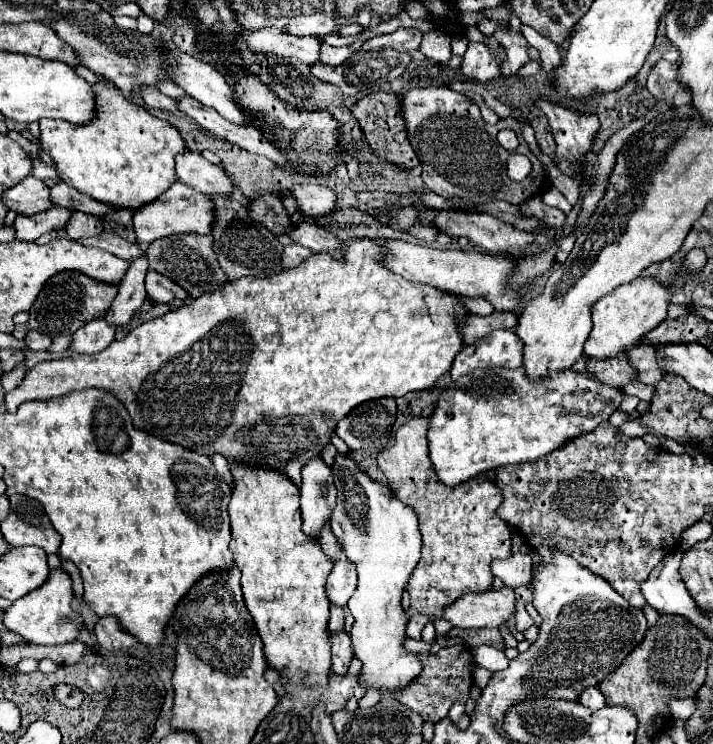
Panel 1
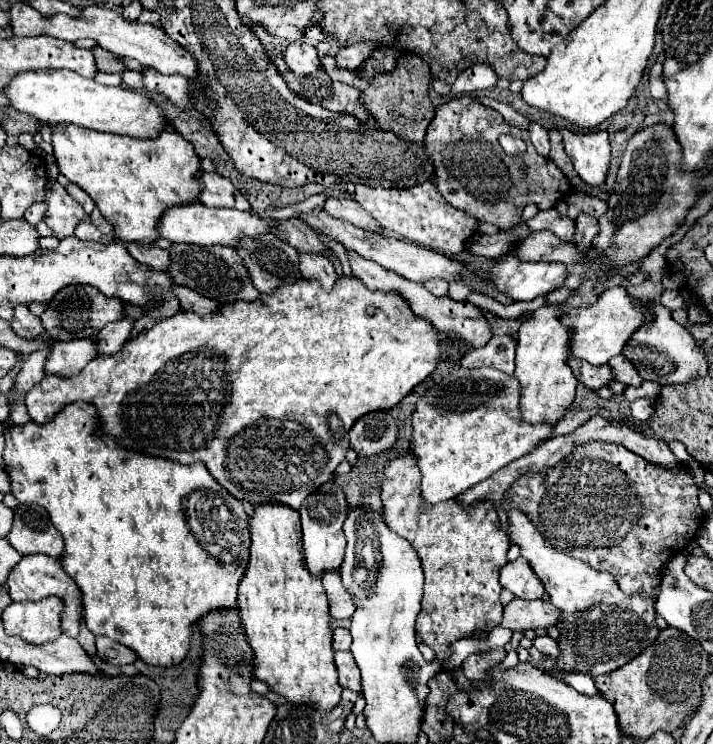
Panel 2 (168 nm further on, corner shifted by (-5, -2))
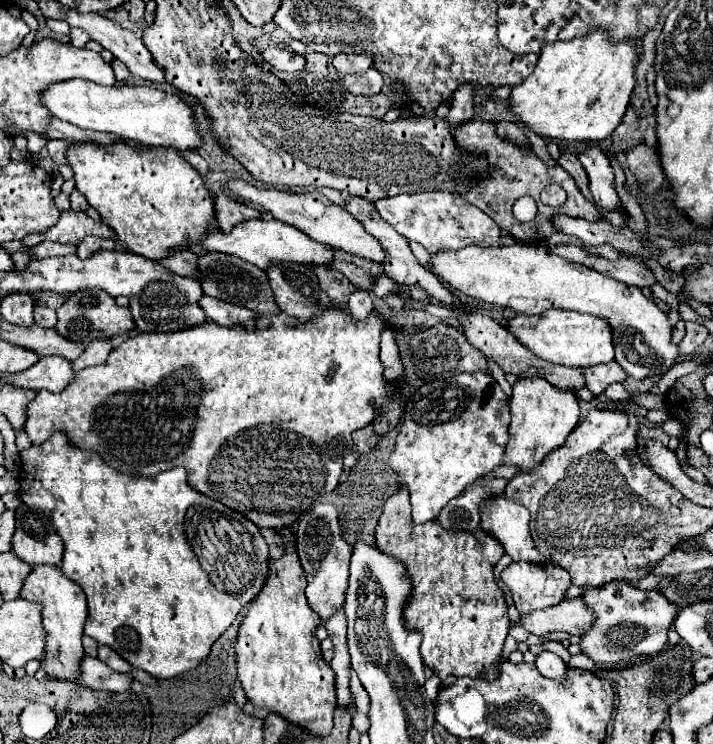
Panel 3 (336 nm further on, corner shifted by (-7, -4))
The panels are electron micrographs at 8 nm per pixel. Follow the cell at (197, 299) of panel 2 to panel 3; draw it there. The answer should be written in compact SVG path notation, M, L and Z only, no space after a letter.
M204 295L200 299L200 307L208 315L208 319L218 323L218 325L224 325L224 327L244 325L246 331L252 331L256 327L258 315L252 313L250 309L244 309L244 307L238 307L238 305L232 305L232 303L208 297L208 295Z

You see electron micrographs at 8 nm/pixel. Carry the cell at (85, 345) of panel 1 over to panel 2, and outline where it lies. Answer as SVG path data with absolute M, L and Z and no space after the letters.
M94 337L72 339L66 343L54 343L50 359L44 367L46 373L54 375L76 375L98 355L98 341Z

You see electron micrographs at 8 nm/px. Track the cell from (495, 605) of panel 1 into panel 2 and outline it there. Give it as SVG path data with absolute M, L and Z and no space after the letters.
M514 597L504 607L504 617L500 621L502 627L512 631L526 631L534 627L550 627L558 621L558 609L552 607L548 601L526 601L520 597Z

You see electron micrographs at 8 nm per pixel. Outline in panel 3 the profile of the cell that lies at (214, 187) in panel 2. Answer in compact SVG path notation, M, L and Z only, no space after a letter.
M218 195L216 197L216 215L218 215L218 225L224 233L230 233L240 221L248 221L248 219L256 219L260 217L260 211L236 203L232 199L228 199L226 195Z

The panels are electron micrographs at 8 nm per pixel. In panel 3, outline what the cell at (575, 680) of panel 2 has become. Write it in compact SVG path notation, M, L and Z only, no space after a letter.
M542 651L538 655L536 667L544 677L554 679L554 681L564 679L564 673L566 673L566 663L556 653L550 653L550 651Z

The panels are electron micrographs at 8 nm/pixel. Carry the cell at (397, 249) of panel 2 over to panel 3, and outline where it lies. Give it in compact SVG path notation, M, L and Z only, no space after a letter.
M234 179L226 183L226 189L230 193L234 193L236 197L240 197L244 203L254 203L260 205L264 211L272 213L274 219L284 221L296 229L300 229L302 233L306 233L310 239L332 245L336 249L342 249L350 255L358 255L364 259L372 259L376 263L384 261L384 249L380 249L380 243L374 241L372 235L368 235L364 231L364 227L360 225L360 221L356 221L350 213L342 213L346 209L334 205L332 201L328 201L320 191L310 191L310 193L288 193L288 191L278 191L278 189L264 189L264 187L256 187L250 185L242 179Z

